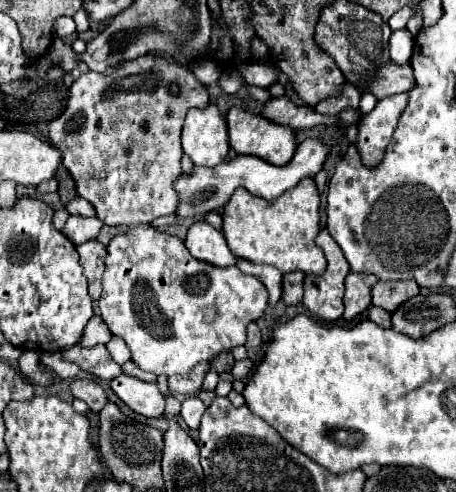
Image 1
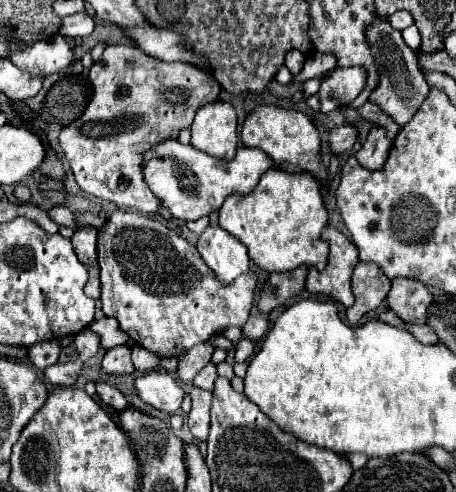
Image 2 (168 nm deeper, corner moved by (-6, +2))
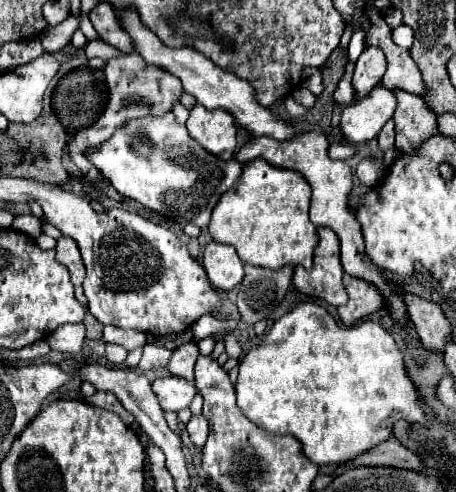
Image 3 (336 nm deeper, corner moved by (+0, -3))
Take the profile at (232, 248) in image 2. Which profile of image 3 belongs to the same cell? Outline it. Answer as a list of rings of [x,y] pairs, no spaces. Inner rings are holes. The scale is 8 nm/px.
[[[211,241],[203,255],[203,265],[213,287],[231,291],[243,281],[243,263],[233,245]]]

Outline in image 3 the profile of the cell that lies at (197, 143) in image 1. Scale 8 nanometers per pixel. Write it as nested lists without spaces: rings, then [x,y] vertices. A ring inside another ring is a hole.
[[[195,105],[187,119],[187,129],[191,137],[203,145],[215,157],[229,161],[233,159],[237,145],[237,127],[231,113],[225,109],[205,109],[203,105]]]

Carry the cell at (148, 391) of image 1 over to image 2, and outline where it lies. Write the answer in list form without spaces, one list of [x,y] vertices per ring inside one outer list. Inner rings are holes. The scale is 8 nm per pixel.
[[[167,372],[141,374],[133,380],[133,388],[143,402],[167,414],[175,414],[179,410],[185,394],[175,378]]]

